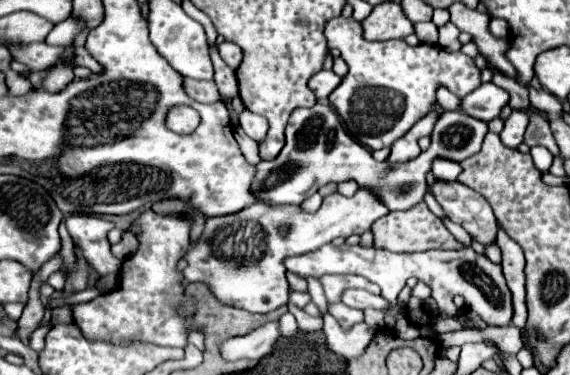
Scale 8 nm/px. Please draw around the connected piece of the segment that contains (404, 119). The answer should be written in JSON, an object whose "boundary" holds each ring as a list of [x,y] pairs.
{"boundary":[[[332,18],[326,24],[324,36],[328,48],[338,48],[348,64],[348,74],[328,100],[346,124],[348,134],[370,150],[392,146],[394,140],[404,136],[412,124],[420,120],[420,116],[426,116],[436,104],[436,90],[440,86],[464,98],[482,84],[480,68],[470,56],[446,52],[432,44],[408,46],[404,40],[370,42],[364,40],[362,24],[354,18]]]}

